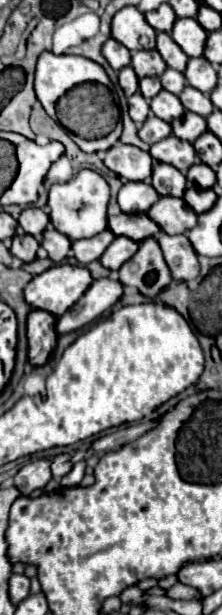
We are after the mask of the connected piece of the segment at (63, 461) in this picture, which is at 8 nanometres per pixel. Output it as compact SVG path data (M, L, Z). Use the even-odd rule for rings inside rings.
M58 454L52 462L52 476L56 480L60 480L62 476L66 476L72 470L72 462L70 462L70 454Z

